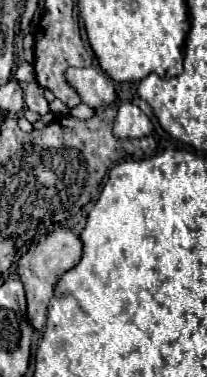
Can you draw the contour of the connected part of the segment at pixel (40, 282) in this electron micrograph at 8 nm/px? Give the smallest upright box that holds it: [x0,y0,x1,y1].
[18,227,82,331]

